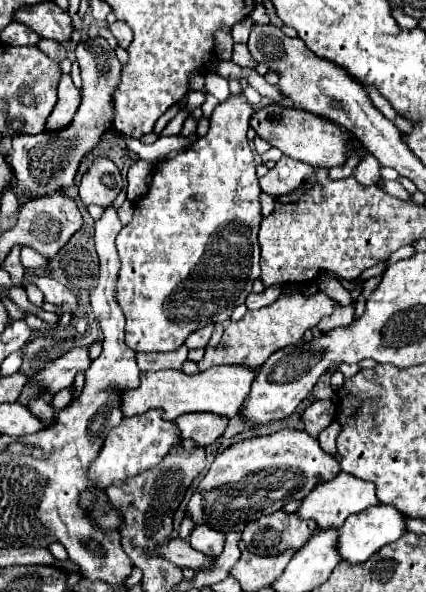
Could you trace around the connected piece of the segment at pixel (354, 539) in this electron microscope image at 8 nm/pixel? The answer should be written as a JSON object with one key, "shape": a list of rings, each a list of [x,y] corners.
{"shape":[[[374,505],[372,509],[364,509],[360,513],[354,513],[350,515],[344,525],[340,527],[338,531],[338,555],[342,561],[350,563],[350,565],[358,565],[358,563],[364,563],[368,561],[376,551],[380,551],[384,545],[392,543],[392,541],[398,541],[402,537],[402,533],[406,533],[406,527],[404,527],[404,515],[398,513],[394,507],[388,507],[388,505]]]}

